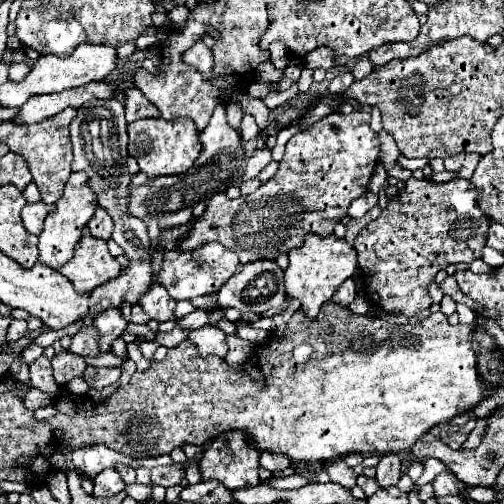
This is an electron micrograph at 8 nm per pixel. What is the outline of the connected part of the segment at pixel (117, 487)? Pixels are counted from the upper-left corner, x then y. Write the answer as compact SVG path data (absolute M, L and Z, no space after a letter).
M105 469L95 477L95 497L113 497L125 489L121 475L115 469Z

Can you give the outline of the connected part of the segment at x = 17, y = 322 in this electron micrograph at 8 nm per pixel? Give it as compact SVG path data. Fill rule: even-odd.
M13 319L13 323L7 329L7 341L17 341L27 333L27 321L21 319Z

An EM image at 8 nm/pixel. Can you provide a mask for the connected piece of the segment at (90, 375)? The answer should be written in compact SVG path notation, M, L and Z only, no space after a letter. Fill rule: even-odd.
M89 365L83 373L83 379L89 383L91 389L103 389L111 383L115 383L121 375L119 367L93 367Z

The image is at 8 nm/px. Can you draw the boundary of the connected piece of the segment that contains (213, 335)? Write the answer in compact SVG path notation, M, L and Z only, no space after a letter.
M205 325L201 329L193 329L189 333L189 339L197 345L199 355L207 357L207 355L219 355L225 357L227 355L227 343L225 343L225 333L213 325Z

